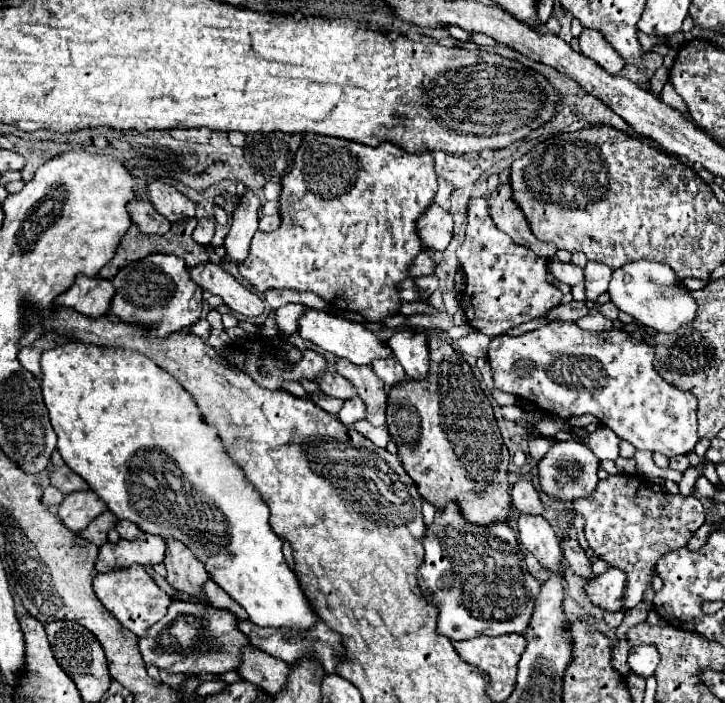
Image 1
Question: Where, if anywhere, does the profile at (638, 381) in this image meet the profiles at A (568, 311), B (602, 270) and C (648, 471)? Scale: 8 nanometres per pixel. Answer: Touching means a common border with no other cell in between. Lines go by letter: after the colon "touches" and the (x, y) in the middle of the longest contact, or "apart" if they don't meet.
A: touches (564, 321)
B: apart
C: touches (645, 450)

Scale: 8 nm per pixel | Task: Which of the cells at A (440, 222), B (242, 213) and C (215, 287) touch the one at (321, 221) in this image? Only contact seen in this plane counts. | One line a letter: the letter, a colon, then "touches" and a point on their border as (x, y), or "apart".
A: touches (417, 222)
B: touches (248, 248)
C: touches (248, 285)

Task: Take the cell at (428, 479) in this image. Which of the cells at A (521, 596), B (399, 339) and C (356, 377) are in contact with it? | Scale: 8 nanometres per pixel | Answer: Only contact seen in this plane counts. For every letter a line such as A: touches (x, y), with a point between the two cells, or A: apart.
A: touches (466, 519)
B: touches (428, 360)
C: touches (386, 407)

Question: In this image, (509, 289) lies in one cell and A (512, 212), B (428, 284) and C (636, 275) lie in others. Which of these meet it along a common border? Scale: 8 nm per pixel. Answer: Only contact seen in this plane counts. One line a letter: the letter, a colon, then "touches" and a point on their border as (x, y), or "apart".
A: touches (510, 236)
B: apart
C: apart

